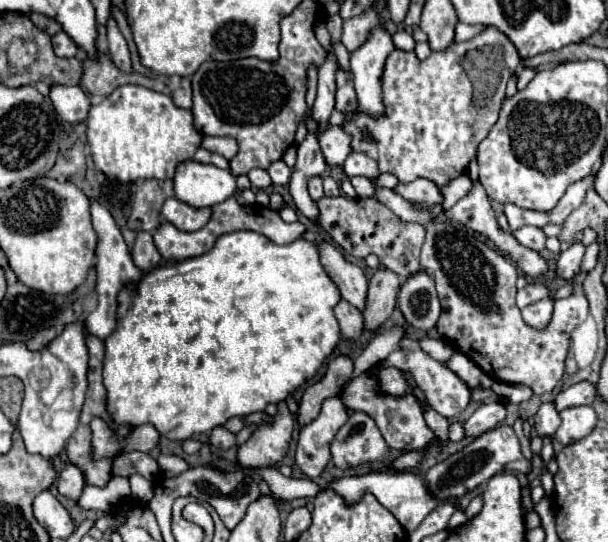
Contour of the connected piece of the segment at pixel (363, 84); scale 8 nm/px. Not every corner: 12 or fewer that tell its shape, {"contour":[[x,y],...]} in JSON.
{"contour":[[381,25],[349,54],[359,109],[385,113],[381,75],[393,47]]}

